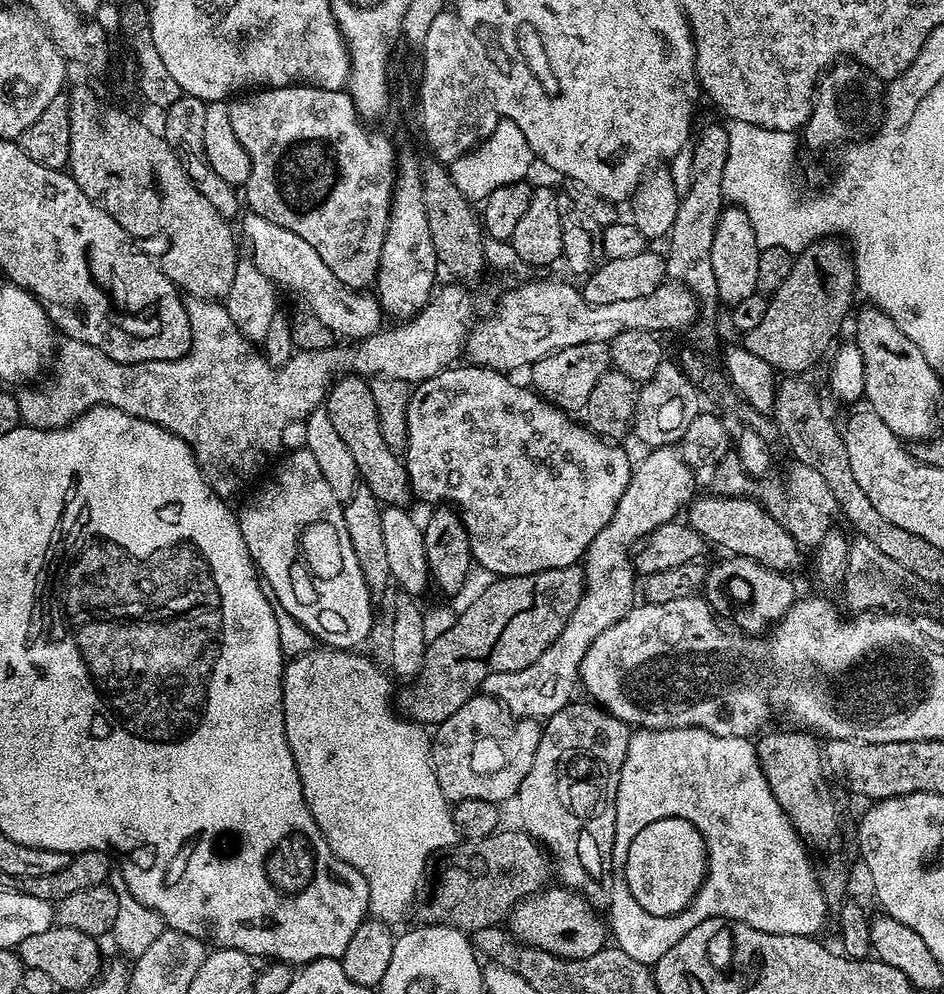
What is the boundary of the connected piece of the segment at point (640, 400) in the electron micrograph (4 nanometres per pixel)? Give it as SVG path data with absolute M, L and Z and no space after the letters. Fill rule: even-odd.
M665 362L654 370L650 379L639 385L636 394L636 409L632 419L631 435L637 436L649 449L666 448L679 445L684 437L684 429L694 422L694 418L702 410L701 393L692 379L684 373L684 369L676 362Z

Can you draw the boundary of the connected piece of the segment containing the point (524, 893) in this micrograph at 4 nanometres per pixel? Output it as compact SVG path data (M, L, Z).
M498 830L493 836L486 838L464 840L451 853L451 855L453 854L452 865L441 874L440 881L437 882L428 904L424 904L420 908L421 921L456 928L465 934L471 934L486 927L500 926L507 921L508 916L512 913L512 907L516 903L525 900L528 896L533 896L535 892L541 891L549 883L550 857L547 851L533 836L523 830L504 831Z

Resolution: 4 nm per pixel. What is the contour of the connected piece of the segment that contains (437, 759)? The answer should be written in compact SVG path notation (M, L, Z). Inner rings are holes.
M471 696L450 718L435 725L431 737L432 765L442 794L450 802L466 798L511 801L522 786L522 778L530 774L541 731L539 719L506 718L505 707L494 697Z

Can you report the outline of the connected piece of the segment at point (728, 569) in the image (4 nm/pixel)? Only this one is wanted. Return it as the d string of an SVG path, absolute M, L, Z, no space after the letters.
M729 555L724 559L728 560L720 560L713 568L707 569L703 599L708 601L717 617L725 621L733 620L736 623L733 625L738 626L739 631L745 634L767 633L779 624L798 599L796 588L792 585L793 577L746 556Z

